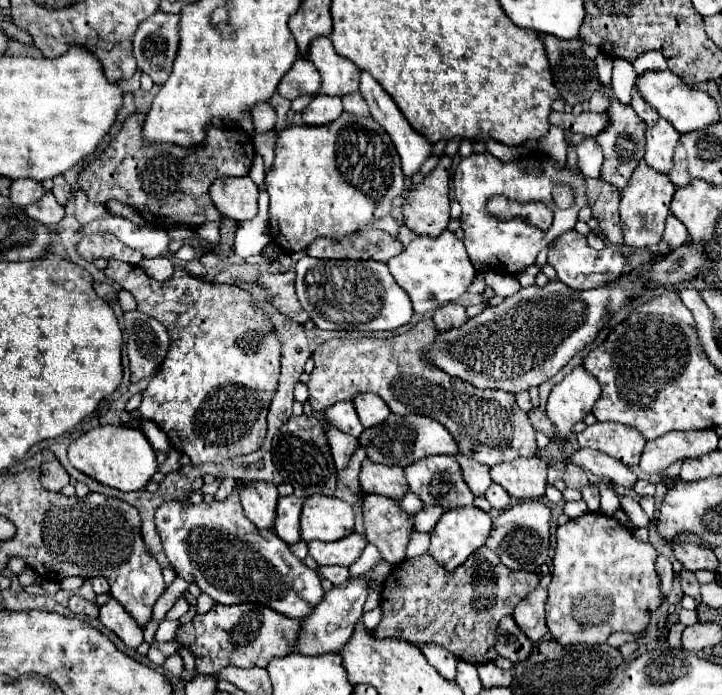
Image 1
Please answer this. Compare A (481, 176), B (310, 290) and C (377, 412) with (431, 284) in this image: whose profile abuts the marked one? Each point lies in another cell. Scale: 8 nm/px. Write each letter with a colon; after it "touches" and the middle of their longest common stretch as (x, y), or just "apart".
A: touches (467, 253)
B: touches (401, 287)
C: apart

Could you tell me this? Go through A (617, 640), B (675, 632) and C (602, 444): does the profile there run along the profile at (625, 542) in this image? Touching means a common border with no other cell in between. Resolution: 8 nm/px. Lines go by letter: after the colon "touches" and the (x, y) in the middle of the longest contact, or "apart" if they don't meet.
A: touches (624, 631)
B: apart
C: apart

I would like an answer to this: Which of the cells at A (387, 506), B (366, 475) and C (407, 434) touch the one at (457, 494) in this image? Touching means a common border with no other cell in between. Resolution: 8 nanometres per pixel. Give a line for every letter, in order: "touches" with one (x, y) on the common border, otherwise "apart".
A: apart
B: touches (405, 478)
C: touches (427, 456)

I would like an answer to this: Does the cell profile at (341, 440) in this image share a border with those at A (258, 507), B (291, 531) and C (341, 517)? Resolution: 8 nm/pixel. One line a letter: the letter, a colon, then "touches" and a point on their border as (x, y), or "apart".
A: apart
B: apart
C: apart

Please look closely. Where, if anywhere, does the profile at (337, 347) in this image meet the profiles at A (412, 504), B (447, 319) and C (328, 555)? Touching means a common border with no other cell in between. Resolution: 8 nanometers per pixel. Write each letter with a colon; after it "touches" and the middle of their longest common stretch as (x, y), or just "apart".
A: apart
B: touches (434, 324)
C: apart

